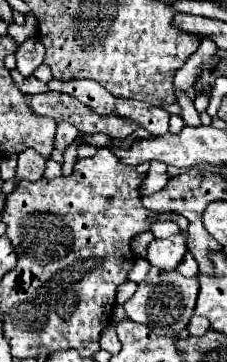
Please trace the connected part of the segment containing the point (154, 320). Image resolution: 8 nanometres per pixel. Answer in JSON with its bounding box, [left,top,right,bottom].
[123,269,199,335]

